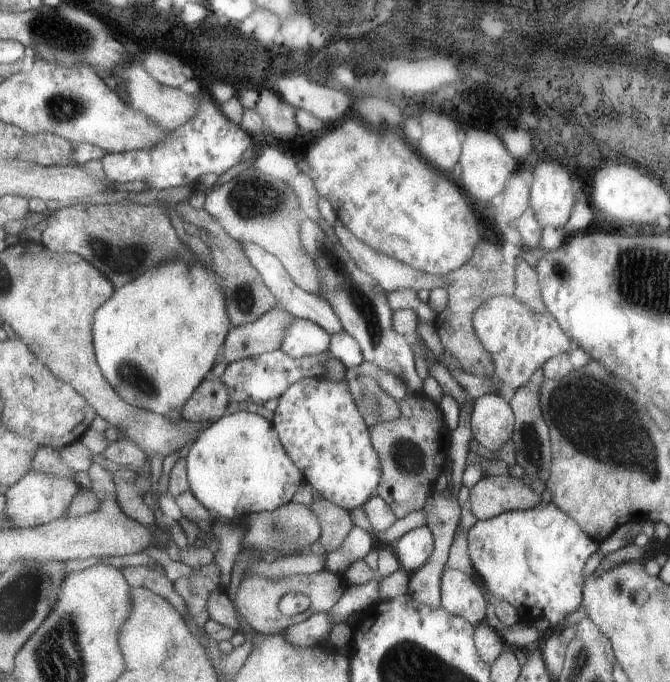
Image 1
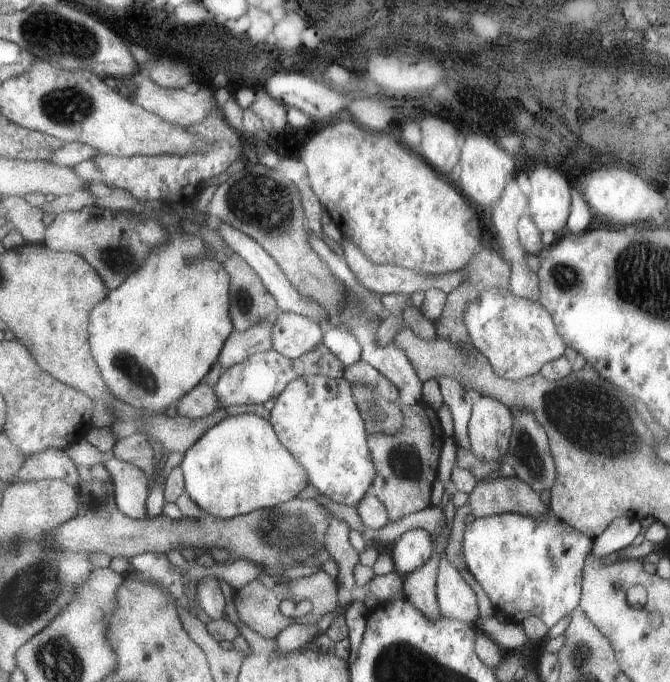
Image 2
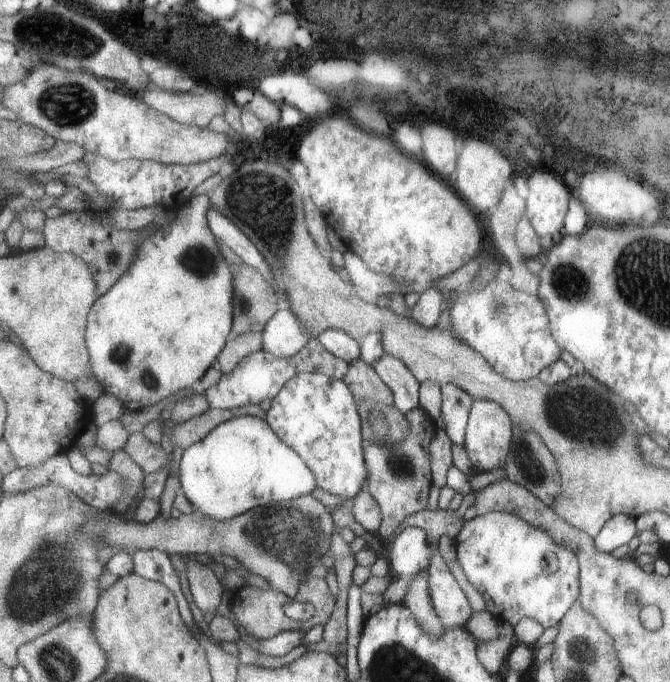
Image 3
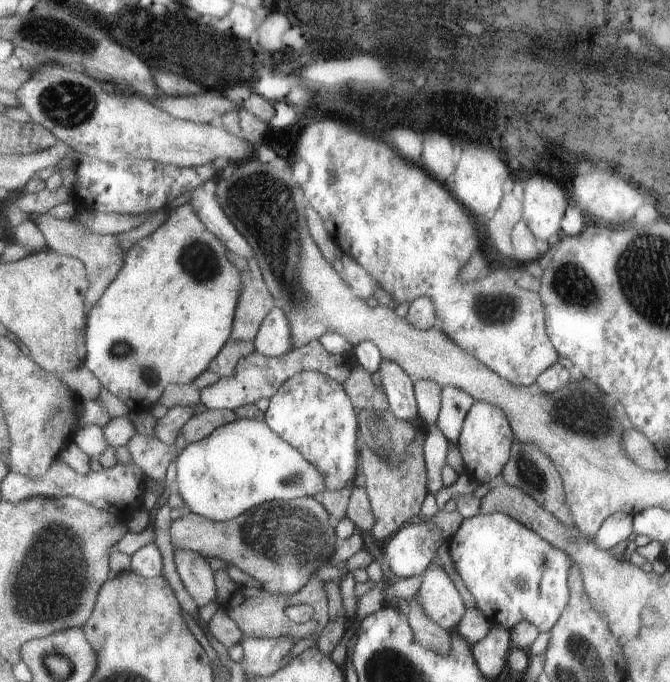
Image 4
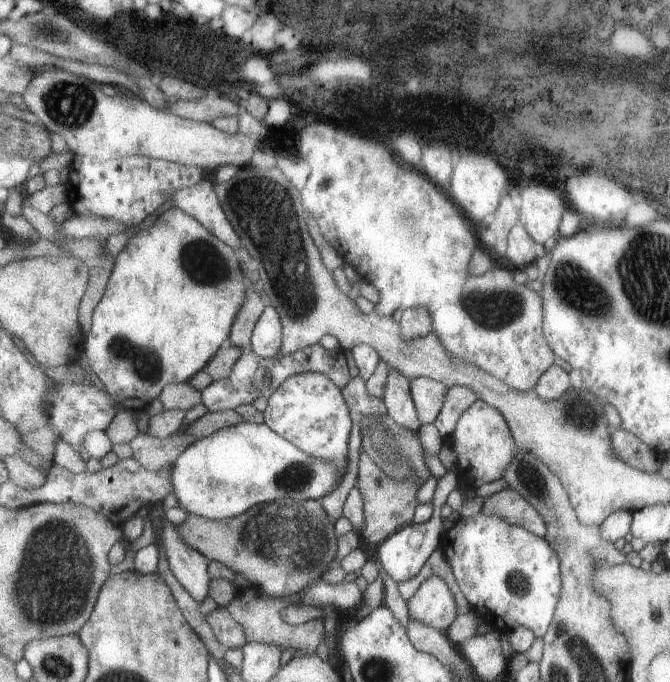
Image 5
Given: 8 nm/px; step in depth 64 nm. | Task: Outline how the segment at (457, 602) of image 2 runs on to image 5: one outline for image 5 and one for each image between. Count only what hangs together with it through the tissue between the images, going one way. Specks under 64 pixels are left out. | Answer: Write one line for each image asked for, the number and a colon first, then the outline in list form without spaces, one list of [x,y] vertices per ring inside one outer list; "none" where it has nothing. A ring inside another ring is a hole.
3: [[[435,548],[435,558],[431,562],[429,574],[429,594],[437,616],[449,630],[457,626],[463,628],[475,612],[457,578],[451,574],[447,562],[439,554],[439,548]]]
4: [[[435,558],[425,574],[425,582],[419,588],[419,600],[425,614],[429,614],[433,622],[449,632],[463,622],[463,616],[469,610],[449,574],[439,566],[439,558]]]
5: [[[429,578],[419,592],[407,602],[409,620],[423,622],[441,632],[447,632],[451,624],[459,618],[459,604],[451,586],[445,578]]]

